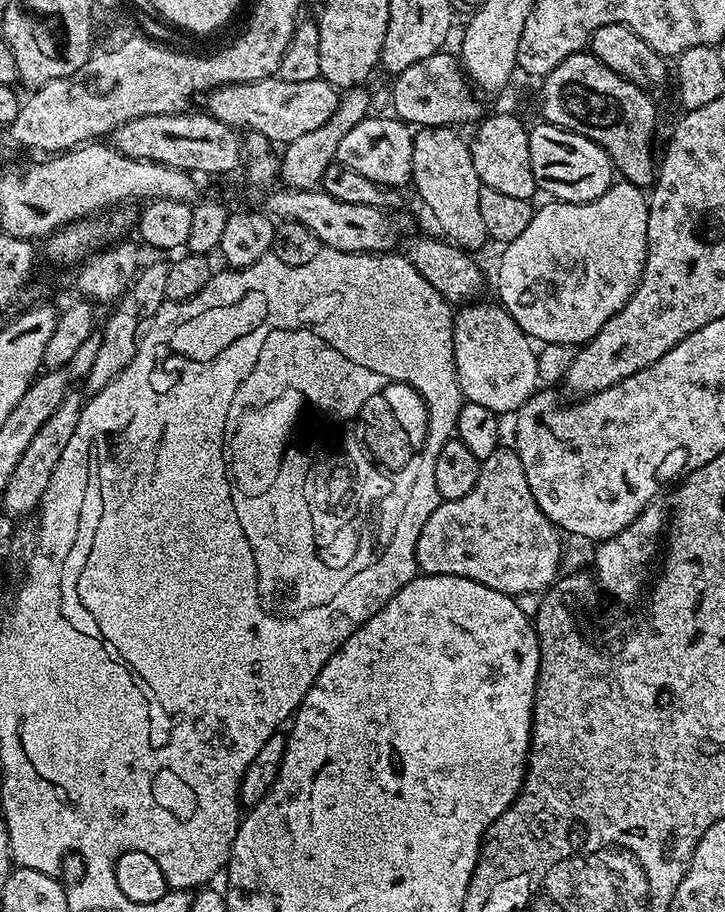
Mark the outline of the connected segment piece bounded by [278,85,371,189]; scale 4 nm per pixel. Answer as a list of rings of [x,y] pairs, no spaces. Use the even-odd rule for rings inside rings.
[[[361,85],[347,89],[340,97],[335,113],[322,126],[306,131],[301,137],[294,138],[292,143],[283,147],[278,174],[285,187],[306,189],[319,185],[320,176],[325,172],[326,166],[335,161],[337,148],[342,142],[343,135],[364,120],[371,111],[370,100],[364,90]]]

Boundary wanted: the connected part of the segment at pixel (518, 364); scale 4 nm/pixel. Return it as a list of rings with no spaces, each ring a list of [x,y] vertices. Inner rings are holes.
[[[468,302],[452,317],[452,363],[454,378],[460,383],[465,401],[478,406],[486,406],[486,410],[494,410],[498,414],[515,413],[524,405],[532,393],[537,391],[536,379],[540,376],[540,368],[536,365],[536,352],[533,341],[524,335],[524,331],[514,322],[514,318],[499,303],[480,304]]]

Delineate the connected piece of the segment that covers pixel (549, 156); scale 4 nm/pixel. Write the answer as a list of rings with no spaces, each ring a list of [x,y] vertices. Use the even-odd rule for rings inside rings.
[[[539,122],[528,128],[530,138],[530,170],[534,170],[534,182],[541,193],[545,192],[545,197],[562,204],[585,204],[591,200],[597,200],[614,183],[614,169],[612,159],[590,138],[582,134],[574,134],[565,128],[559,128],[556,124]]]

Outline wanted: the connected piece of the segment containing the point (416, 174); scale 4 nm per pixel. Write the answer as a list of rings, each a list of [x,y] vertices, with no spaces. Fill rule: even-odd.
[[[420,128],[412,137],[414,162],[411,187],[416,187],[422,203],[441,228],[443,239],[458,248],[473,250],[489,243],[486,225],[478,207],[481,182],[474,170],[474,158],[469,141],[459,136],[459,131],[447,128]]]

